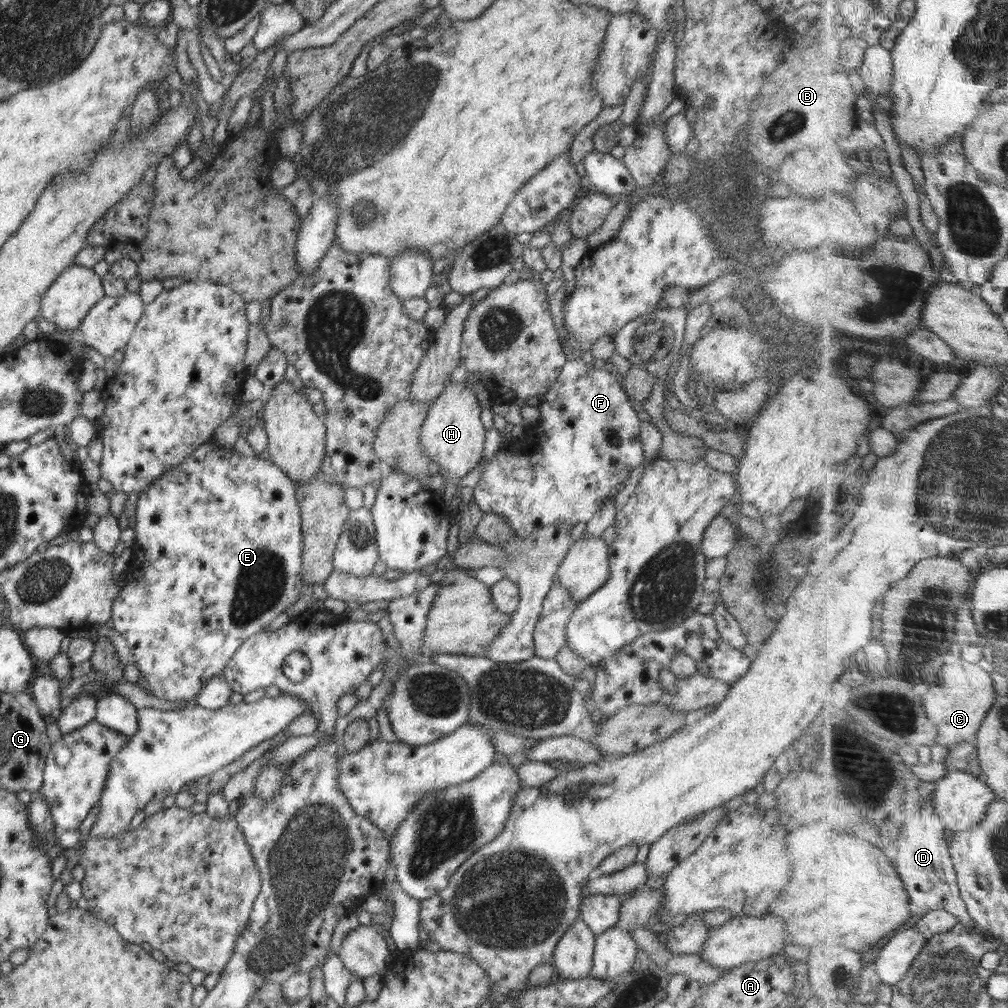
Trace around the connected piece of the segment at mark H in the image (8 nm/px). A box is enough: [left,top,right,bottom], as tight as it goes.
[421,381,485,480]

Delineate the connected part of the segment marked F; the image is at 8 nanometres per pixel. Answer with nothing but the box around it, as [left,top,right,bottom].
[474,356,646,538]

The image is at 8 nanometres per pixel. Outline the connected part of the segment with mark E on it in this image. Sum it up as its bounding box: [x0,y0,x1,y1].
[109,436,304,702]

